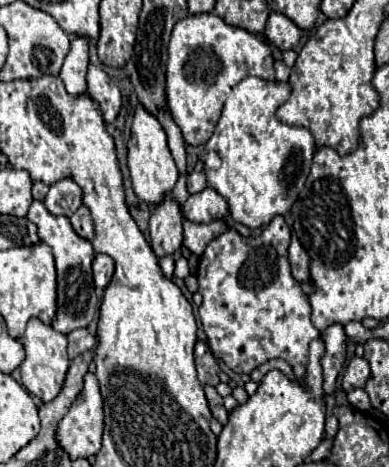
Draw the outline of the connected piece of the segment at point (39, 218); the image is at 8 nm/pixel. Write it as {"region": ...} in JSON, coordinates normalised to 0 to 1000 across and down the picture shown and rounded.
{"region":[[[87,428],[77,441],[77,454],[67,463],[77,475],[98,484],[98,505],[113,522],[134,531],[139,557],[144,557],[144,587],[149,587],[149,672],[139,685],[139,707],[175,715],[195,702],[221,702],[252,660],[252,634],[242,625],[242,600],[237,600],[237,557],[242,557],[242,531],[226,514],[211,514],[180,471],[170,463],[139,463],[123,454],[113,433]]]}

